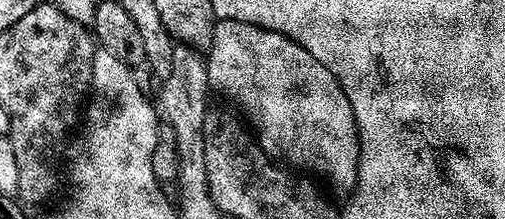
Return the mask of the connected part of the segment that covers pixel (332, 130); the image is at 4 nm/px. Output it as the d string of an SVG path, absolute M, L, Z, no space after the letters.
M233 19L216 20L211 48L206 50L205 60L208 86L214 92L216 89L221 96L228 97L233 104L239 105L238 112L249 125L251 120L250 128L259 129L257 140L268 157L288 166L304 165L320 173L333 188L340 189L343 195L350 194L357 183L359 170L359 132L353 107L349 107L349 99L345 91L341 91L341 83L337 83L329 67L321 67L321 63L317 63L317 59L313 59L305 47L293 43L293 39L253 23L241 23Z

